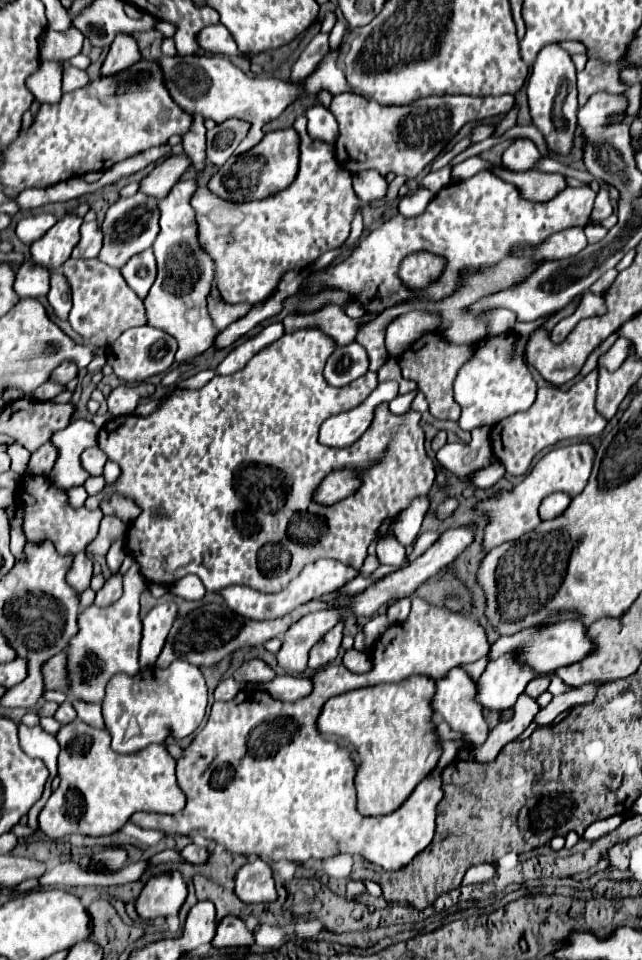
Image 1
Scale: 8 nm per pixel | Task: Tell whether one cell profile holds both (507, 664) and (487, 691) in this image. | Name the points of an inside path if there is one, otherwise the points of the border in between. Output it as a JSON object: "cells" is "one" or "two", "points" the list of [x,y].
{"cells":"one","points":[[491,690]]}

